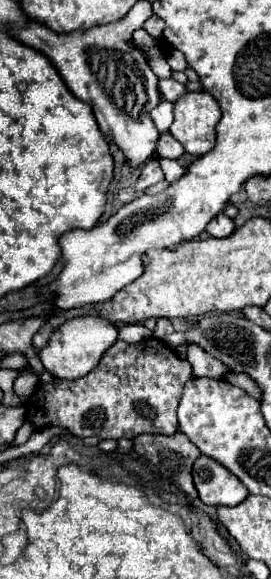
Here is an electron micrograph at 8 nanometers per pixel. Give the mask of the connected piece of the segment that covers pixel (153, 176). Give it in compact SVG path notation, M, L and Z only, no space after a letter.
M154 158L152 162L148 162L148 164L142 166L140 178L138 178L138 182L136 182L136 190L142 192L142 190L146 190L148 186L152 186L152 184L156 184L156 182L160 182L160 180L164 180L164 172L160 170L158 160Z

